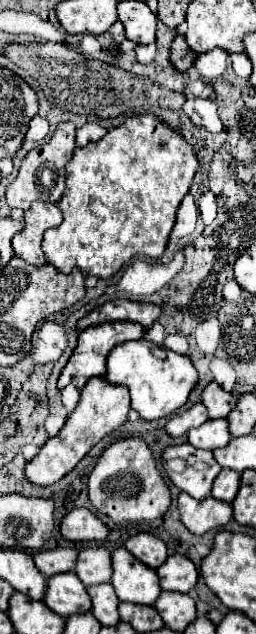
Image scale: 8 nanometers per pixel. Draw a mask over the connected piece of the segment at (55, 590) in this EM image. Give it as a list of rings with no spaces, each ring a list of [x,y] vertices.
[[[73,572],[49,578],[43,602],[63,618],[91,610],[91,598],[87,594],[87,588],[77,580]]]

